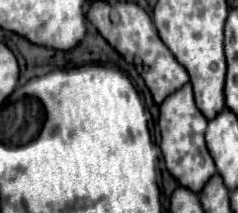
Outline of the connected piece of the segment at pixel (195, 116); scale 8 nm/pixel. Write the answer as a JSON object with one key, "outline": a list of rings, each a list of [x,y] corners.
{"outline":[[[186,83],[186,87],[178,89],[174,95],[166,97],[164,103],[160,105],[160,129],[162,129],[162,153],[168,171],[176,177],[176,181],[184,187],[188,187],[194,193],[200,193],[206,181],[216,173],[214,159],[210,157],[204,141],[204,131],[206,131],[206,117],[198,111],[192,95],[192,85]]]}

